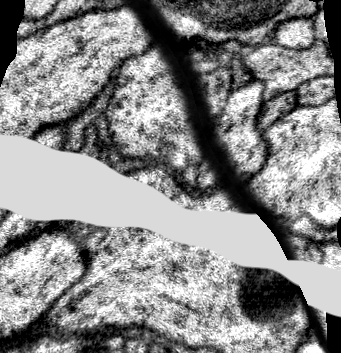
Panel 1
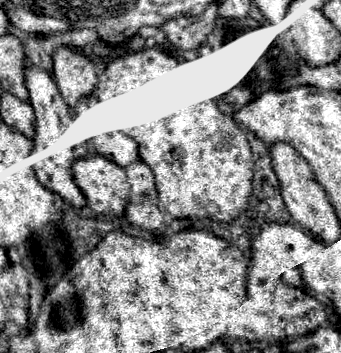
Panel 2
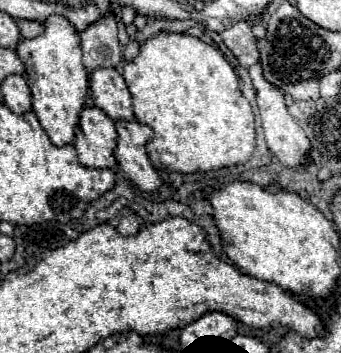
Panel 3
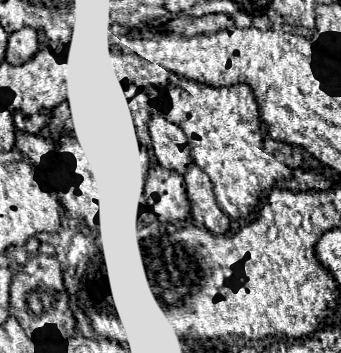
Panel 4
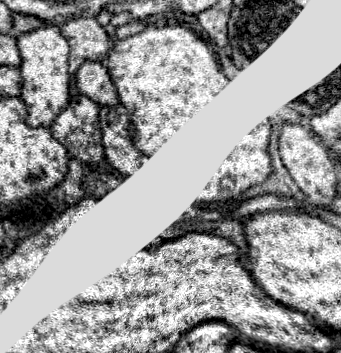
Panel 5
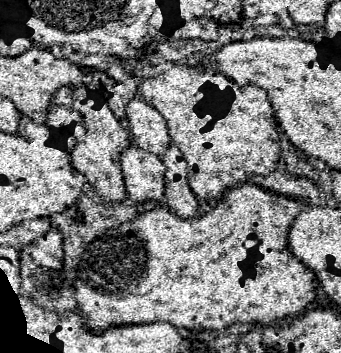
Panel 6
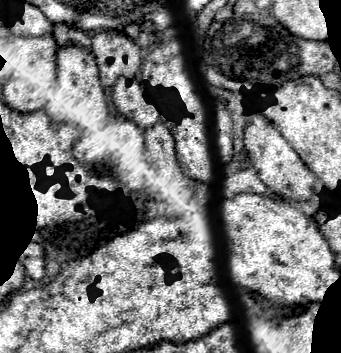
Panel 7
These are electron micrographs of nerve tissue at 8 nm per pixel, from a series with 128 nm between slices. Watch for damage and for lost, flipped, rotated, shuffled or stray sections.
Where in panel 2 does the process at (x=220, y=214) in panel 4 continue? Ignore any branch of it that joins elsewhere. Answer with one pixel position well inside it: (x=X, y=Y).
(x=142, y=211)

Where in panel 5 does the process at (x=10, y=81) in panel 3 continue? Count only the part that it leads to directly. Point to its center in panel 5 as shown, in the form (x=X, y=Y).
(x=5, y=80)

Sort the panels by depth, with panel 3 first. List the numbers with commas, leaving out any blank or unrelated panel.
3, 5, 7, 2, 1, 6, 4

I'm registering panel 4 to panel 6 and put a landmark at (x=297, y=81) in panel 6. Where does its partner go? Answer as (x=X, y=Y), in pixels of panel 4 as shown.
(x=285, y=76)

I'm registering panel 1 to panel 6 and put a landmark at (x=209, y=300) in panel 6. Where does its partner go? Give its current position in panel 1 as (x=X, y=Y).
(x=160, y=309)

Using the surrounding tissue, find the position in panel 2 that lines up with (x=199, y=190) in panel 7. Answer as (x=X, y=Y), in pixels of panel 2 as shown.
(x=171, y=218)

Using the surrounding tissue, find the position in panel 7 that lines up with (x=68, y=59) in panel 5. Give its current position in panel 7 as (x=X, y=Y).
(x=99, y=65)

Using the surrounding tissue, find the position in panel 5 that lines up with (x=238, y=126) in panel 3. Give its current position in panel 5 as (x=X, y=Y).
(x=252, y=142)

